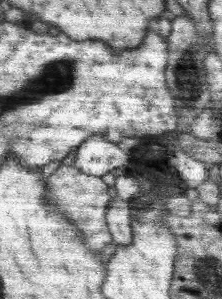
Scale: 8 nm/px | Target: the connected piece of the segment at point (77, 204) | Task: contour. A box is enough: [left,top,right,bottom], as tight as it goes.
[47,164,111,253]

